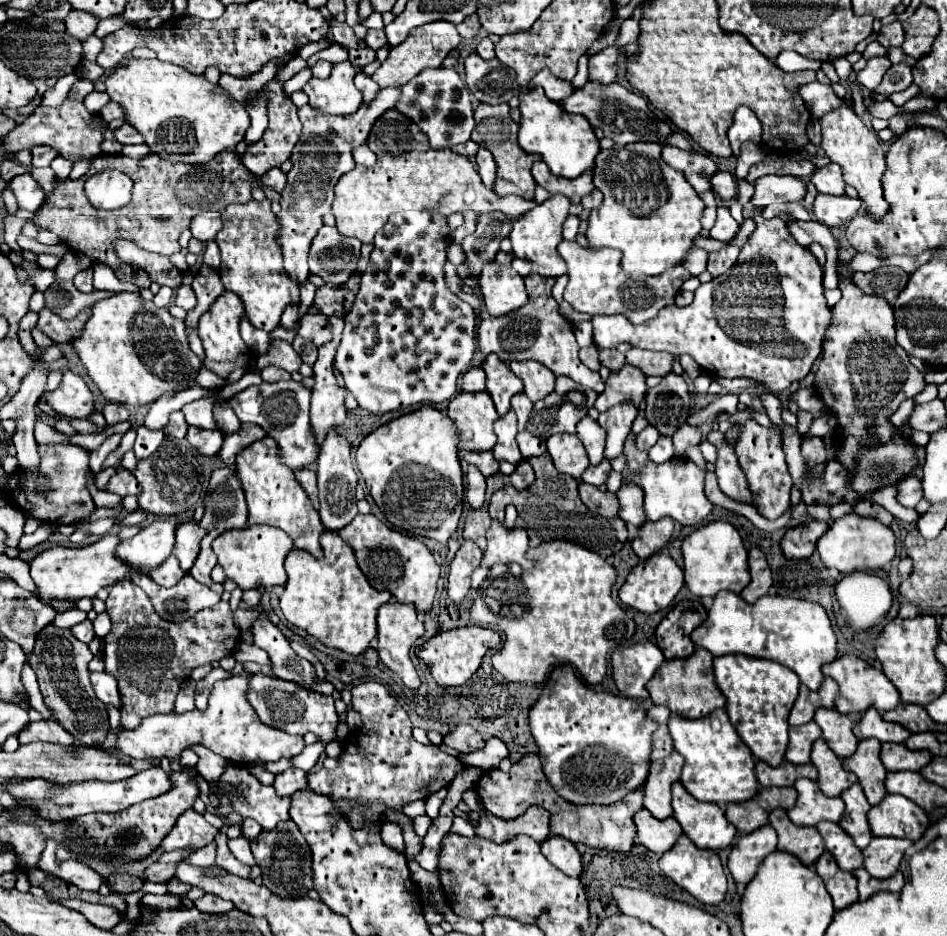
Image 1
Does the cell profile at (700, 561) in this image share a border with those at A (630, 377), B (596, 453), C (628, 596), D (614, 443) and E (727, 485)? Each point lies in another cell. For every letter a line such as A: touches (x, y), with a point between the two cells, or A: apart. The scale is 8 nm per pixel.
A: apart
B: apart
C: touches (683, 576)
D: apart
E: apart

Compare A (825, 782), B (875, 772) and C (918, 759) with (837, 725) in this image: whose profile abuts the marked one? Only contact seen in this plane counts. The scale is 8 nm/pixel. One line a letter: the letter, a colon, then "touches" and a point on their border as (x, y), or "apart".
A: touches (831, 748)
B: touches (853, 751)
C: apart

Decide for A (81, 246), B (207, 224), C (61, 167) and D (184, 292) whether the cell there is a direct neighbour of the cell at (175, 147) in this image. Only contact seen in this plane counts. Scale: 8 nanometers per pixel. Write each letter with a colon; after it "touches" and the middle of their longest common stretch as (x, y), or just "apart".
A: touches (189, 163)
B: apart
C: apart
D: apart

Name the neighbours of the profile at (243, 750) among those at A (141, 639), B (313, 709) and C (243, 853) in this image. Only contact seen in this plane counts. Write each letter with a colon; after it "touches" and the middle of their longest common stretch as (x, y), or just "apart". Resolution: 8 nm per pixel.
A: touches (144, 718)
B: touches (260, 718)
C: apart

